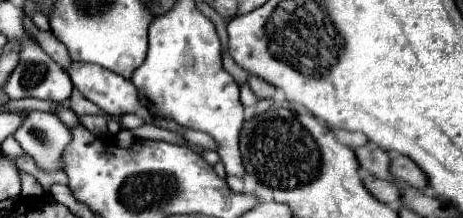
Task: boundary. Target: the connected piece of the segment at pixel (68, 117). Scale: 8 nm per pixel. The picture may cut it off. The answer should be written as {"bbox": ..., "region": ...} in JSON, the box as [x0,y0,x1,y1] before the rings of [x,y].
{"bbox":[55,105,79,127],"region":[[[65,105],[57,107],[55,115],[59,115],[59,117],[61,117],[61,121],[63,121],[67,127],[75,127],[75,125],[79,125],[79,119],[77,119],[77,115],[75,115],[75,113],[73,113],[69,107],[65,107]]]}

